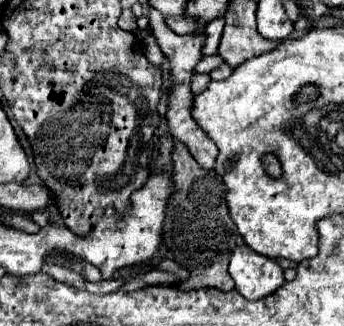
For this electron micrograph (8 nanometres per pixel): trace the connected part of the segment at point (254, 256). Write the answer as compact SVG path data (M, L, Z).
M249 247L235 249L229 261L229 273L235 281L235 289L245 299L263 299L285 283L283 269L273 259Z

